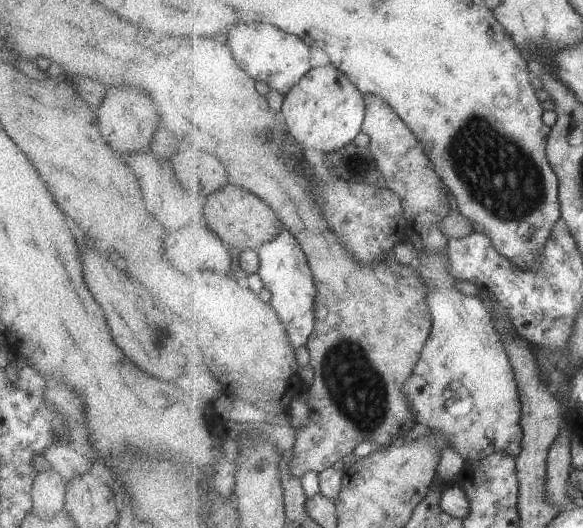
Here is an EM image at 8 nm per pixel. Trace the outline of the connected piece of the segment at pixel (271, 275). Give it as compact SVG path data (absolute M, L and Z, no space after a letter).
M281 226L281 234L259 248L261 270L258 275L263 286L271 292L271 303L278 318L287 326L289 339L295 349L306 346L311 333L317 329L315 301L317 296L316 279L308 255L301 243L289 228Z

